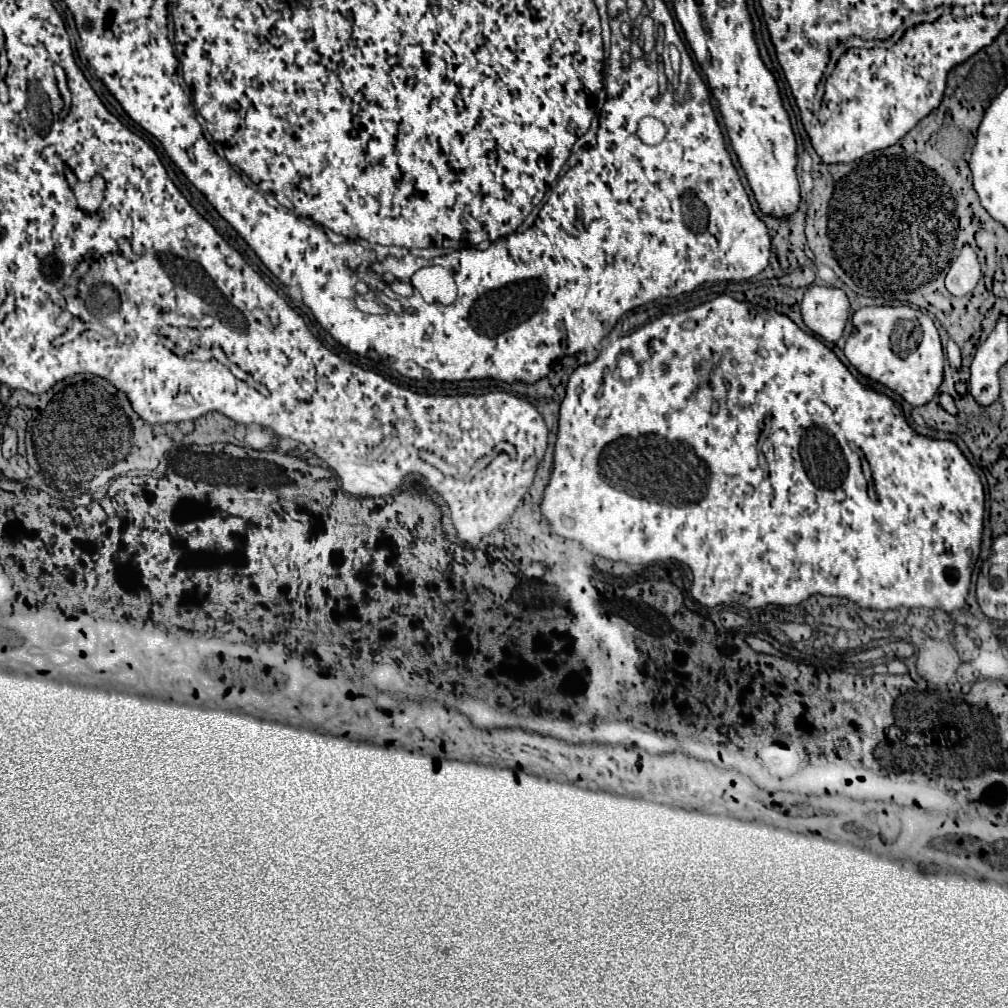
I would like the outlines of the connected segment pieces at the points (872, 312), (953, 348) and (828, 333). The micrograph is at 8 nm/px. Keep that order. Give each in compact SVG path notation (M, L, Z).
M907 305L863 307L853 315L853 331L845 343L847 361L867 379L899 393L909 405L927 405L943 381L945 353L929 315Z
M949 339L949 343L947 343L947 357L949 357L951 367L955 367L955 369L961 367L961 351L959 351L957 343L951 341L951 339Z
M811 285L801 303L805 325L825 341L839 341L849 321L849 299L843 289Z

